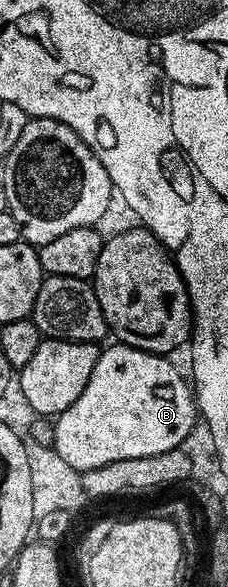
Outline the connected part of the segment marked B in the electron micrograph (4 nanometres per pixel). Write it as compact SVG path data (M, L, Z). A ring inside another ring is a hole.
M113 345L108 347L107 350L103 349L99 353L96 360L96 368L92 368L92 376L88 380L84 392L80 392L80 397L76 399L76 404L72 404L72 408L68 408L63 414L57 415L53 419L54 440L52 445L54 451L62 457L64 464L68 464L72 469L79 472L85 472L92 468L100 468L104 464L112 464L116 460L132 460L140 456L156 456L160 452L179 449L185 443L186 438L190 435L192 428L200 418L198 404L194 397L191 383L170 363L169 357L161 354L150 354L147 350L137 350L135 346Z

